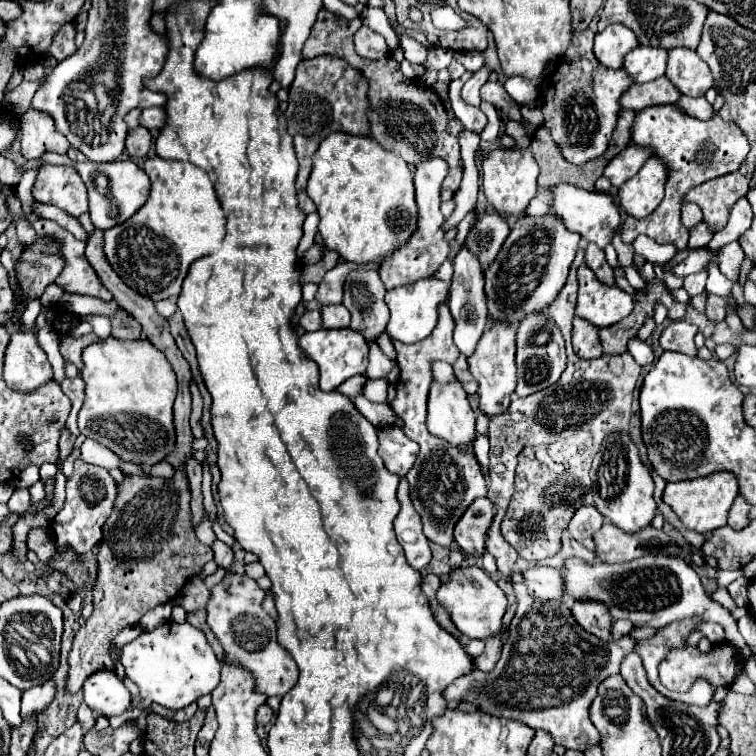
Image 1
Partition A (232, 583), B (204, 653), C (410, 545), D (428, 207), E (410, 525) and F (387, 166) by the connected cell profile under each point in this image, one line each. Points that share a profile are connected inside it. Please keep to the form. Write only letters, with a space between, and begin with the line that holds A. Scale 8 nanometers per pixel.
A
B
C E
D
F

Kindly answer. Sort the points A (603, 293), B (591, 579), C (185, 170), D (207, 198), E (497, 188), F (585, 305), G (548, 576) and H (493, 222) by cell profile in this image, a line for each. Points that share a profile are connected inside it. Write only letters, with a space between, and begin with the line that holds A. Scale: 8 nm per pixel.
A F
B
C D
E
G
H

